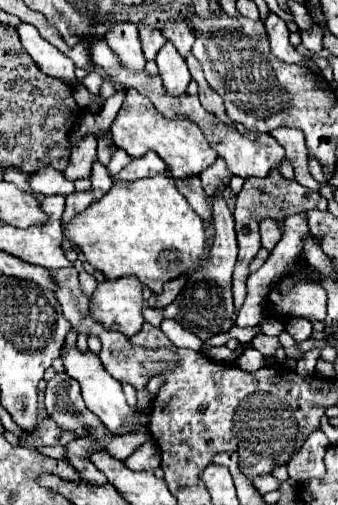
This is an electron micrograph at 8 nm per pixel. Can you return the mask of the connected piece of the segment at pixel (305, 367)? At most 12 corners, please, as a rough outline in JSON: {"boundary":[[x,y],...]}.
{"boundary":[[321,349],[303,353],[297,361],[297,373],[313,375]]}

